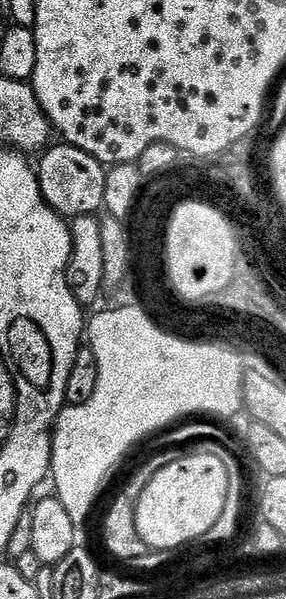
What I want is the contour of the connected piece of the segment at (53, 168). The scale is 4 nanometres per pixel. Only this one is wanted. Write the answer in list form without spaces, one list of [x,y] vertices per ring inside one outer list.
[[[67,143],[59,144],[45,148],[40,165],[38,161],[40,190],[46,203],[65,219],[99,214],[104,209],[108,169],[101,161],[94,159],[94,155],[86,155],[86,151]]]

